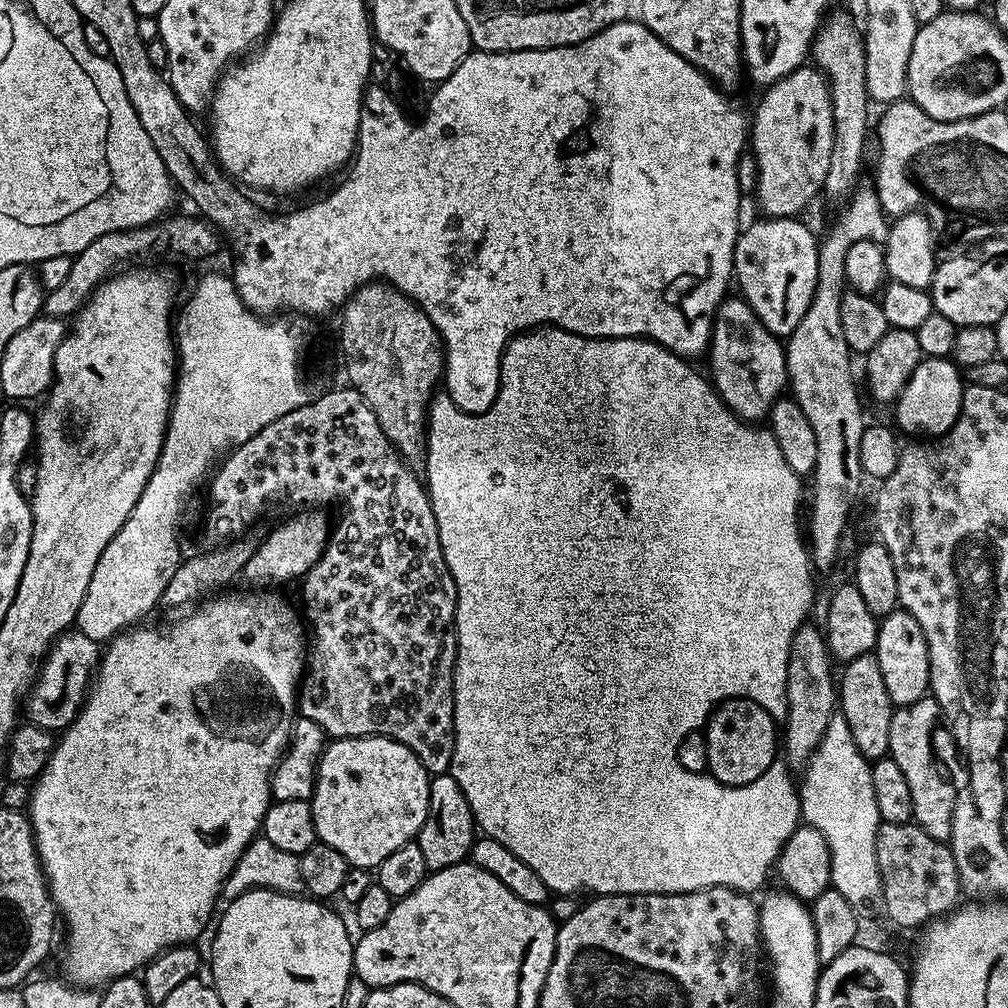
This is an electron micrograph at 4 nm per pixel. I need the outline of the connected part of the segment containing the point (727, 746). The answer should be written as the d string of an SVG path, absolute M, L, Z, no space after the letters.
M726 700L706 725L708 772L723 784L749 784L778 760L778 724L770 713L749 700Z

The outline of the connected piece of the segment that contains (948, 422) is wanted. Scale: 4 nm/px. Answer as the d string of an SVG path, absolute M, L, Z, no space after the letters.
M924 358L910 374L910 382L902 394L894 401L896 408L895 427L908 438L939 438L944 436L956 424L962 410L962 398L966 387L961 369L948 358Z

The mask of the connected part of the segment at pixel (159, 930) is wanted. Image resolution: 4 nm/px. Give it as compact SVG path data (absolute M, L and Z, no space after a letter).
M260 590L257 592L260 593L252 597L224 596L225 594L220 594L215 598L205 599L199 606L191 609L191 612L193 611L192 620L188 616L182 617L169 630L168 636L160 628L132 626L108 640L100 657L100 665L95 670L88 695L84 698L84 705L80 708L75 722L59 733L56 747L52 749L46 766L40 771L40 775L36 777L31 785L26 815L32 822L32 839L36 841L36 854L40 858L40 867L44 869L44 879L48 881L48 893L52 895L52 903L55 904L57 913L62 917L63 927L64 924L68 927L68 941L64 944L64 973L62 973L63 979L67 983L89 990L96 990L118 979L121 975L130 976L137 970L143 969L144 965L149 964L165 948L177 948L180 944L191 945L193 942L196 942L196 939L200 936L200 924L206 923L211 918L212 911L216 908L216 899L218 901L221 899L226 878L232 873L238 858L242 856L248 843L251 840L257 839L258 833L261 831L261 821L264 819L270 803L269 797L272 794L272 772L276 769L277 760L284 755L288 741L292 738L292 726L298 716L298 689L306 671L306 640L304 644L306 628L303 623L301 623L302 625L296 624L295 610L282 597L275 596L272 590Z

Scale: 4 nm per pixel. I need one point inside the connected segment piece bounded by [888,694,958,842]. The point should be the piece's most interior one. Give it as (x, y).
(935, 804)

